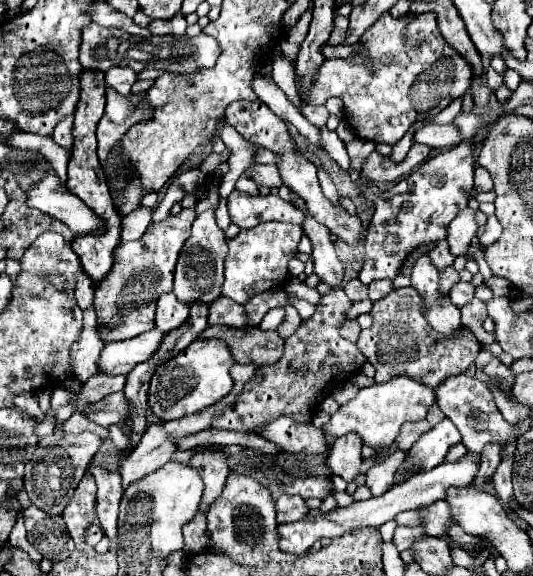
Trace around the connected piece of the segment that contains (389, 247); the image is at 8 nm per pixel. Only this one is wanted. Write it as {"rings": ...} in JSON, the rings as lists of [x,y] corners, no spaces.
{"rings":[[[464,140],[462,144],[428,158],[390,192],[376,194],[376,212],[364,238],[366,254],[358,274],[364,284],[380,278],[394,280],[410,252],[418,250],[420,246],[446,240],[448,224],[462,208],[466,208],[468,192],[474,186],[474,152],[472,140]]]}

